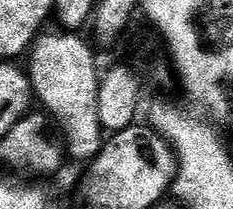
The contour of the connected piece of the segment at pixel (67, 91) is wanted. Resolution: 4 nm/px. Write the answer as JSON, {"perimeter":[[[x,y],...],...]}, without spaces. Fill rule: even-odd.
{"perimeter":[[[74,31],[57,32],[43,32],[28,49],[30,87],[37,104],[39,101],[43,105],[39,106],[53,118],[60,133],[62,128],[65,152],[78,161],[89,163],[104,144],[104,130],[97,113],[100,72],[88,42],[81,41]]]}

